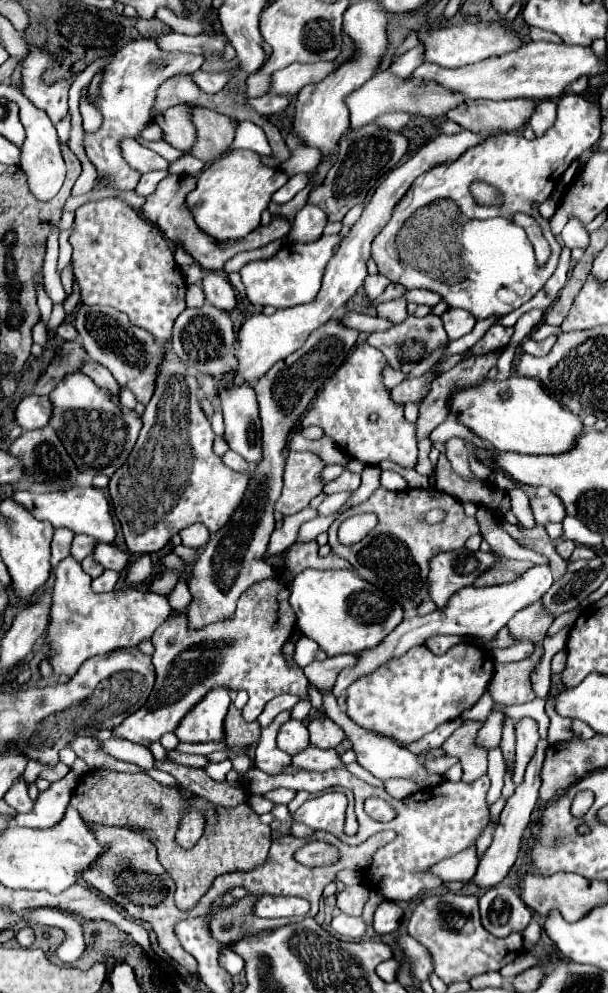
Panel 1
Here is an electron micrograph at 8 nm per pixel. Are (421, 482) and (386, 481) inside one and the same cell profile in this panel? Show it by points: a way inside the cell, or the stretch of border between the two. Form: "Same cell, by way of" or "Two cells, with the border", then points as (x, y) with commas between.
Two cells, with the border (383, 471), (393, 471), (397, 474), (400, 474), (407, 481), (408, 487)

